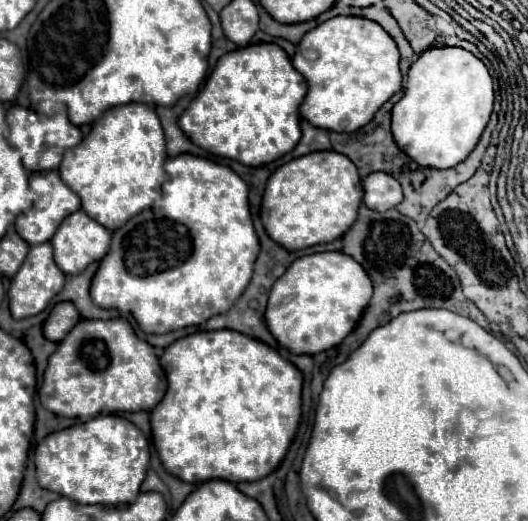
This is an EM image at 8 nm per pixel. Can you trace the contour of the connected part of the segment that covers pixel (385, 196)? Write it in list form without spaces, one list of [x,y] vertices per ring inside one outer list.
[[[375,171],[367,175],[363,179],[363,189],[365,189],[363,203],[373,211],[387,211],[403,201],[399,181],[385,171]]]

